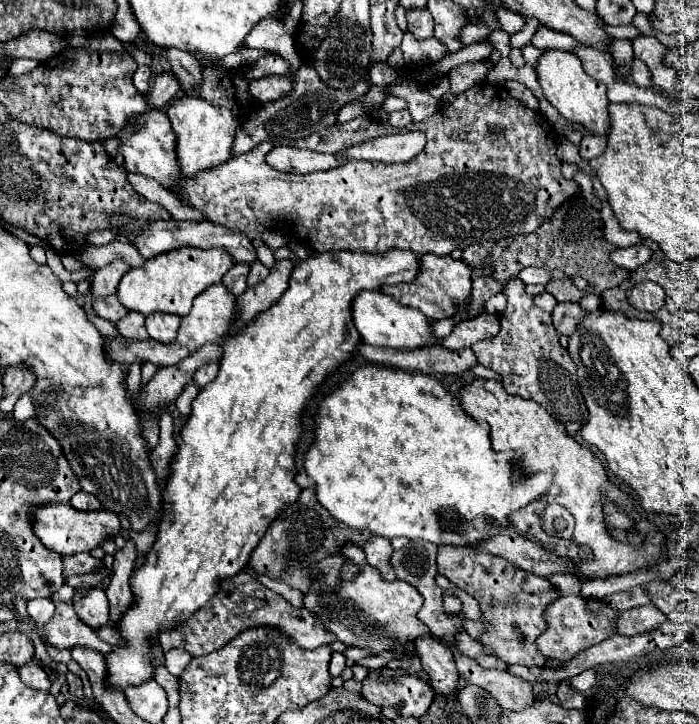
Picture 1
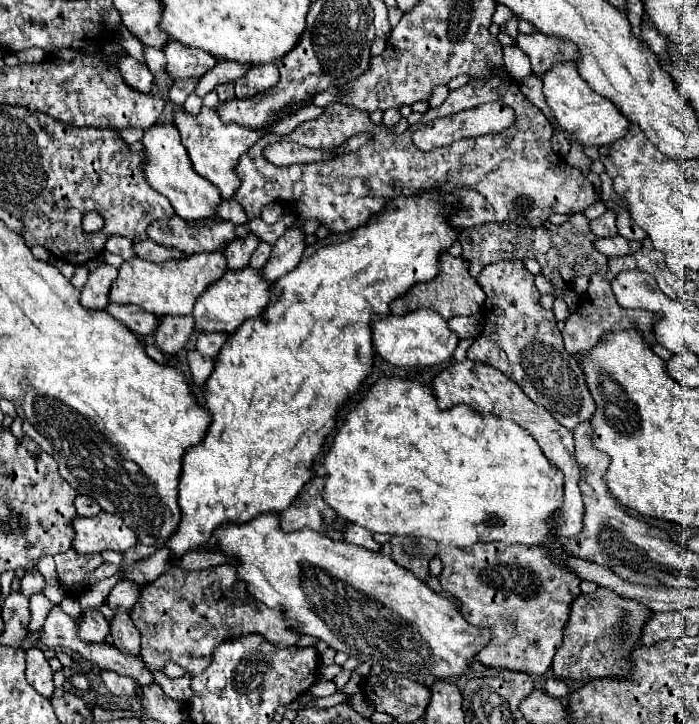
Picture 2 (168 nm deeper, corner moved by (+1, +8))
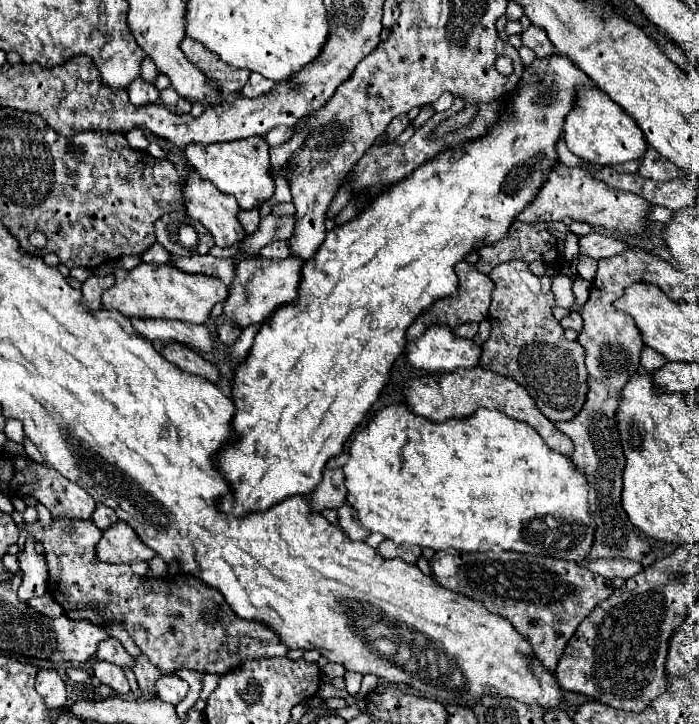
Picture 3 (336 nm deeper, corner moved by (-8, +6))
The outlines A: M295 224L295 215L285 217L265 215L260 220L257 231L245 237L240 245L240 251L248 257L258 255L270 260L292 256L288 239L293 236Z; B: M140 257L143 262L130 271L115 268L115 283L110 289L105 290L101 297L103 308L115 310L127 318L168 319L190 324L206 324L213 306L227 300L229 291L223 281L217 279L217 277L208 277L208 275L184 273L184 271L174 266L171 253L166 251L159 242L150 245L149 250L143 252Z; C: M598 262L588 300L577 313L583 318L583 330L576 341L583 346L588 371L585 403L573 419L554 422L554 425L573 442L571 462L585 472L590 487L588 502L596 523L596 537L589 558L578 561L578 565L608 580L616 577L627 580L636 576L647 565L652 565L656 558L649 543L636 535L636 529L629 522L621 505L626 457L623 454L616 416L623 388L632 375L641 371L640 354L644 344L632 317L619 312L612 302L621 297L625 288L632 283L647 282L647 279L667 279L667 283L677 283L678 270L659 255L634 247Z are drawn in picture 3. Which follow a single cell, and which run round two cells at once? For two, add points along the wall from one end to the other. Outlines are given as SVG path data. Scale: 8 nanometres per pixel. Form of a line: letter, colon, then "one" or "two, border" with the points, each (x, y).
A: two, border (287, 239), (272, 240), (257, 254)
B: two, border (143, 262), (158, 263), (172, 263)
C: two, border (587, 559), (601, 557), (628, 558), (635, 560), (643, 568)

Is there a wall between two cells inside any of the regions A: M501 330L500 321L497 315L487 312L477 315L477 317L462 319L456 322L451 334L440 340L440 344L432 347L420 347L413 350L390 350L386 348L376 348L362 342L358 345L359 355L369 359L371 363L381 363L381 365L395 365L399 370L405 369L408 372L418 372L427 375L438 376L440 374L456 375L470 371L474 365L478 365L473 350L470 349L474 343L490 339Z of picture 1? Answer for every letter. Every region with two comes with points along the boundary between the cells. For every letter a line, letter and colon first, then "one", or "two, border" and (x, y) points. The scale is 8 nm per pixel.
A: two, border (439, 344), (450, 349), (469, 348)

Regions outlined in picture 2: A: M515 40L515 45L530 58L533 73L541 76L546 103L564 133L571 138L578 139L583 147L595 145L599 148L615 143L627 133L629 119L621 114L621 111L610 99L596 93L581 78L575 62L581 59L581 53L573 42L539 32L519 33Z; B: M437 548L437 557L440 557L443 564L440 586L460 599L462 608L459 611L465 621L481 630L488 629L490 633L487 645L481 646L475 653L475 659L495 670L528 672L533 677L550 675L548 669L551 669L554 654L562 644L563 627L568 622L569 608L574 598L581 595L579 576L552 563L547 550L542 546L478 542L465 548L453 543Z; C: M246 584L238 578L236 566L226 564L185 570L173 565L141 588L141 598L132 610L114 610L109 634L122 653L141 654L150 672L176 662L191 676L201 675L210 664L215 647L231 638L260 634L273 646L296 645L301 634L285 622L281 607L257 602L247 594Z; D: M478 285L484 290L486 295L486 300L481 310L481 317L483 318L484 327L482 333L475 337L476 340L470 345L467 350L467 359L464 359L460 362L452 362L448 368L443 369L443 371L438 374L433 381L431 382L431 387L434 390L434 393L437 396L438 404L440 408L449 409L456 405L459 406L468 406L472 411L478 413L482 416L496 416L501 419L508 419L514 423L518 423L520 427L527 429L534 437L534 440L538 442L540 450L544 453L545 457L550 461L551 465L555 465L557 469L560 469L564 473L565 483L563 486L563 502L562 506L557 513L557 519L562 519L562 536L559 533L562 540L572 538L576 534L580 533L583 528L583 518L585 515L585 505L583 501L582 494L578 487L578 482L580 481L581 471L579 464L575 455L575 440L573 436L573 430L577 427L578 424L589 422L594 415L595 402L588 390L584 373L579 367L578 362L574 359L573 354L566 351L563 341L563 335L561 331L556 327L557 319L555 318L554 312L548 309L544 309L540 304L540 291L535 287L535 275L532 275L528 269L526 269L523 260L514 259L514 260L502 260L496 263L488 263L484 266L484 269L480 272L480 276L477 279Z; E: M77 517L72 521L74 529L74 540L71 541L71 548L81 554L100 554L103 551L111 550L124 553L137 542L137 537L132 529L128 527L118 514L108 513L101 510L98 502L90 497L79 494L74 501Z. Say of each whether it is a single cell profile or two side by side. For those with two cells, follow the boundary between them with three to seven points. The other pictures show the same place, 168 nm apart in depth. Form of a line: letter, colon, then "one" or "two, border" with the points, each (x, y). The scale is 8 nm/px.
A: two, border (574, 62), (570, 59), (561, 59), (541, 76)
B: one
C: two, border (129, 610), (128, 616), (140, 633), (140, 653)
D: two, border (467, 358), (483, 362), (503, 372), (529, 398), (572, 430)
E: two, border (101, 510), (94, 516), (83, 517), (79, 514), (77, 515)

